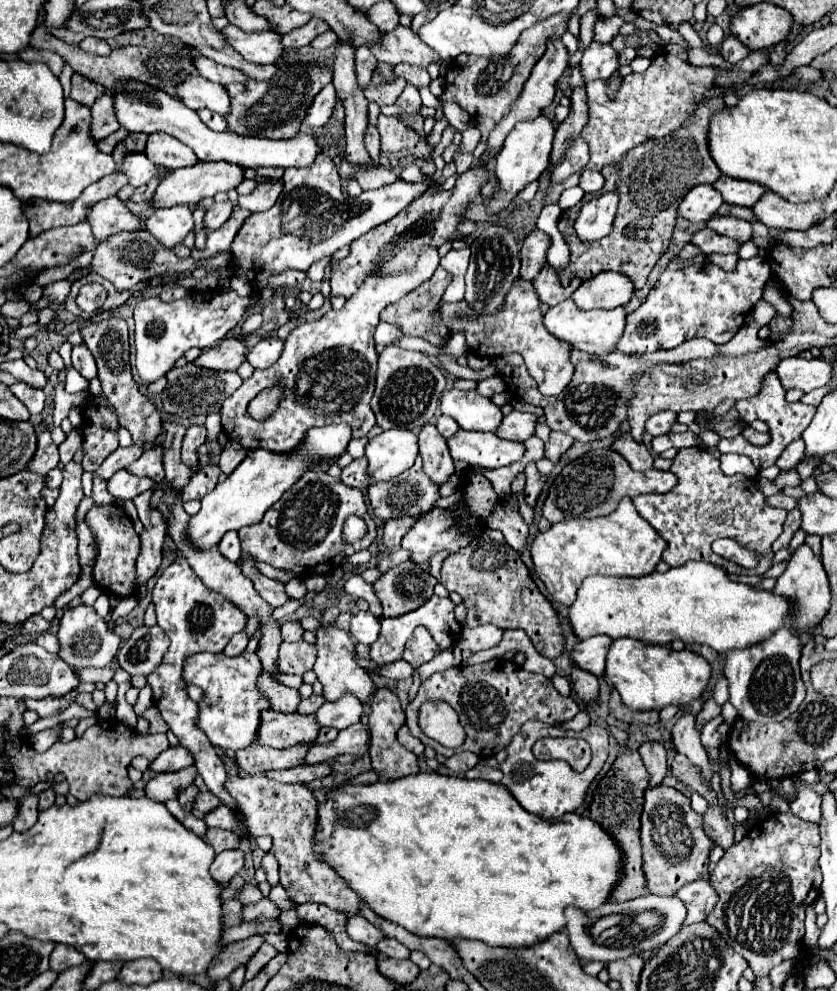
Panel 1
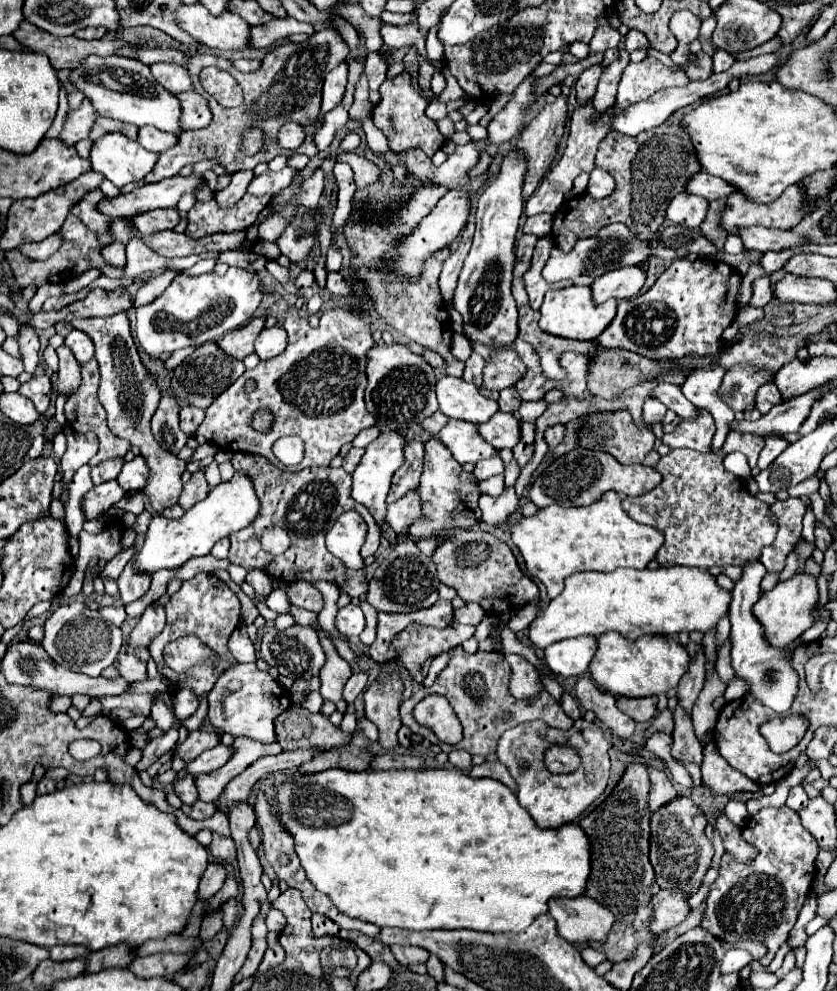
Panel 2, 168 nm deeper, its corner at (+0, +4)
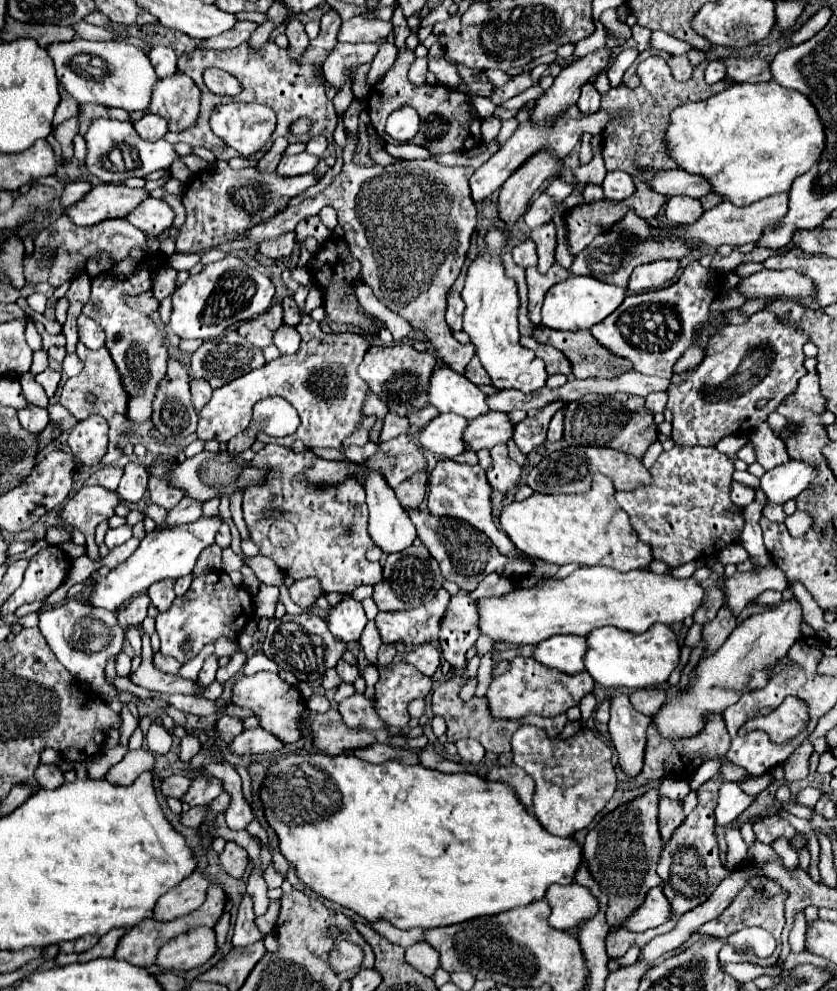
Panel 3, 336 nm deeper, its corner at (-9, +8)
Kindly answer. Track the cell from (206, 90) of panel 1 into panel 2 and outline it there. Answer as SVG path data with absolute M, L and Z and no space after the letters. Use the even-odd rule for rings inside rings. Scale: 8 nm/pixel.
M153 63L151 73L159 85L163 85L169 93L179 93L185 89L193 89L191 77L177 63Z

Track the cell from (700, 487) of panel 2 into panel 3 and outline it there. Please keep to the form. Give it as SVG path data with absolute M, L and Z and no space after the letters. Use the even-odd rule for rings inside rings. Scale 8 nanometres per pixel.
M674 445L670 451L662 451L658 461L650 467L650 473L654 477L650 487L646 485L634 491L616 493L616 501L628 513L638 537L652 547L654 559L660 559L670 569L674 569L700 557L712 557L712 551L718 553L724 547L740 541L740 533L746 521L744 521L744 509L732 503L730 499L730 485L734 471L736 471L734 461L728 455L720 453L716 447Z

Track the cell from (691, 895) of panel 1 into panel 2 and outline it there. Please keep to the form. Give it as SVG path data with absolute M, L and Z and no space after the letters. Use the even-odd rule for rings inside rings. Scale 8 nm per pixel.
M669 891L657 893L651 899L651 907L653 907L653 919L651 919L649 931L653 933L679 925L681 921L685 921L689 913L687 897L681 897L681 893L669 893Z

